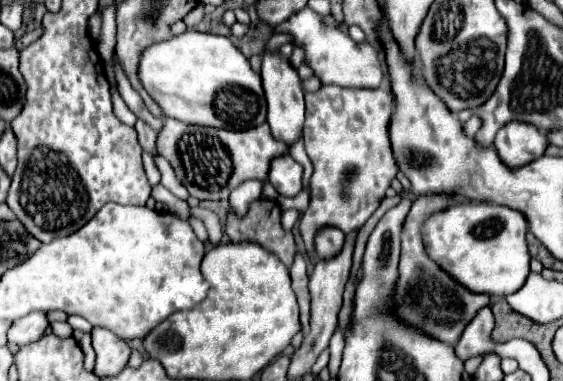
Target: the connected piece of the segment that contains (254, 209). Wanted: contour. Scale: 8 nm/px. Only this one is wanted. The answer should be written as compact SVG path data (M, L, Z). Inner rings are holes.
M274 200L252 202L248 214L238 218L232 210L228 212L226 234L232 242L254 242L264 250L272 252L286 268L292 266L296 256L296 246L292 232L286 232L280 224L280 206Z

